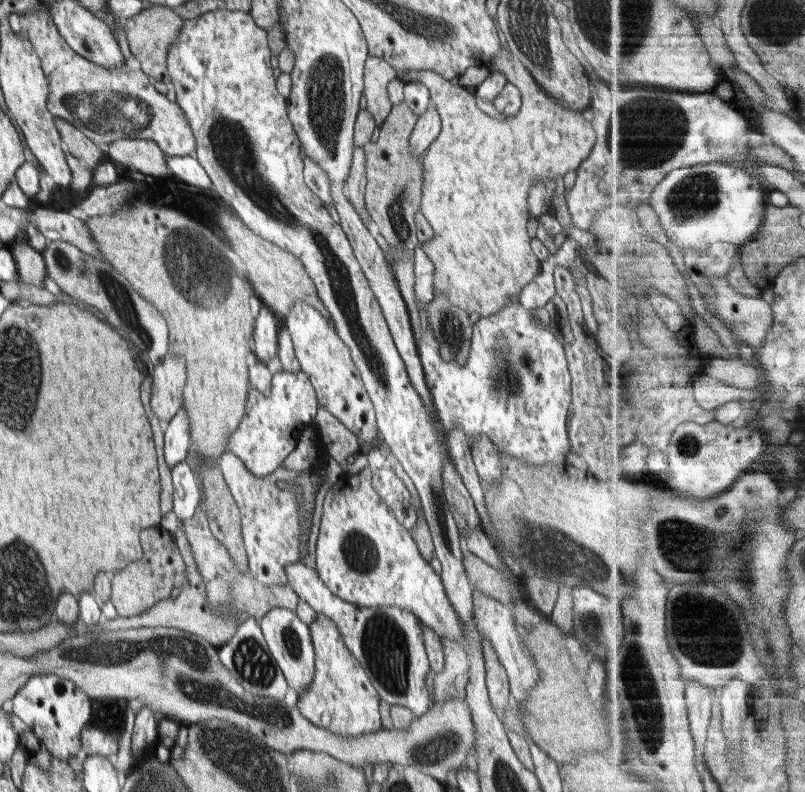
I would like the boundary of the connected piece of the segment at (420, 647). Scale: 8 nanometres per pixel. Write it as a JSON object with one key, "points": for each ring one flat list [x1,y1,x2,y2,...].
{"points":[[304,562,288,564,286,575,288,585,300,599,304,599,315,613,332,618,332,622,342,634,346,648,360,662,382,701,406,707,416,717,430,708,426,676,431,670,420,630,420,618,397,607,360,608,349,604,336,596,322,582,317,572,306,567]]}

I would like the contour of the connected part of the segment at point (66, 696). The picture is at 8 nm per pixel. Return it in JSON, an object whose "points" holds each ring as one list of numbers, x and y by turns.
{"points":[[56,674,30,676,26,684,11,698,8,707,28,725,53,757,67,760,82,752,80,732,91,718,92,699,71,680,60,678]]}

